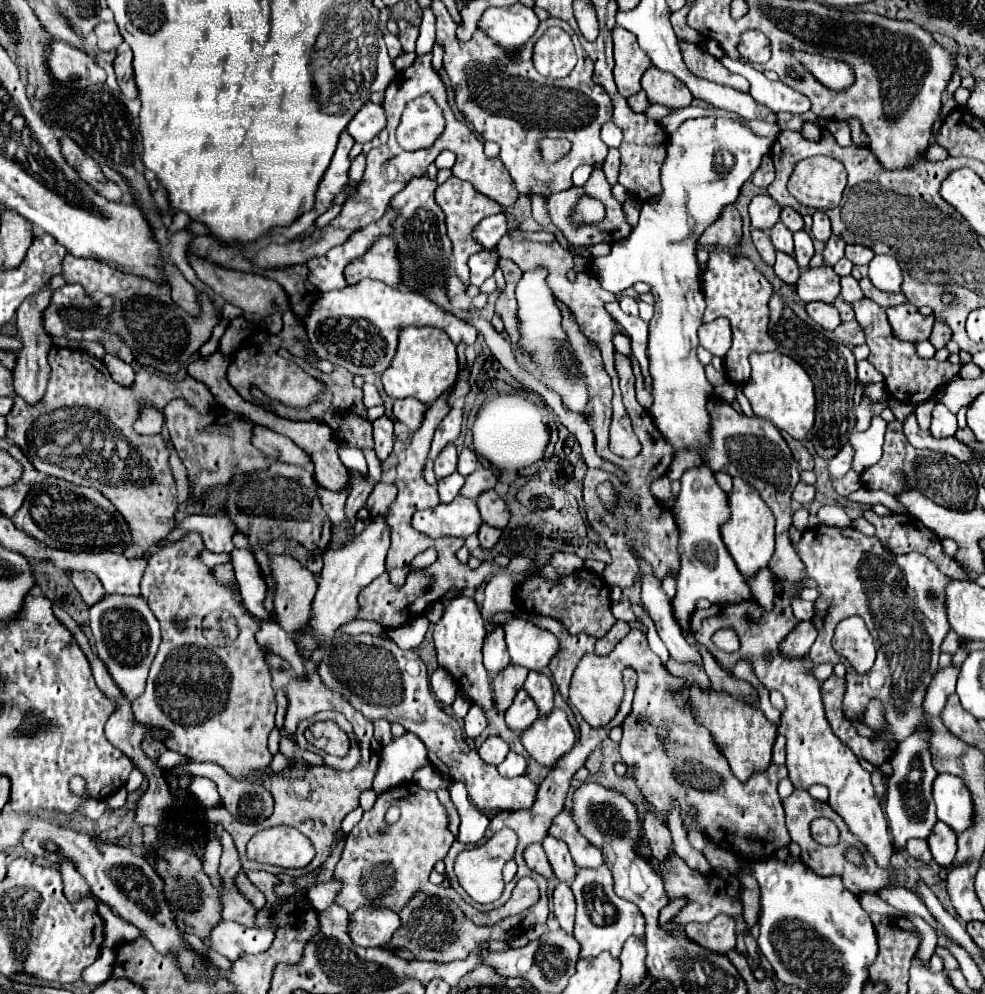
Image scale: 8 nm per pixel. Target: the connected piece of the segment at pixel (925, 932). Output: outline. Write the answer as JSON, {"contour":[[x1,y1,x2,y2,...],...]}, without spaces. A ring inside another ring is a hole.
{"contour":[[903,913,921,933,921,945,917,951,919,959,925,959,925,963,931,959,937,947,937,936,931,926,920,916,912,913]]}

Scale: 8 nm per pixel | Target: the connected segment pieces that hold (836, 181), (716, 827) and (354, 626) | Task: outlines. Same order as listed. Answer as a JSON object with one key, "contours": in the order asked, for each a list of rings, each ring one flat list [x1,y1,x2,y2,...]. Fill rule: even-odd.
{"contours":[[[809,157,795,165,787,189,805,207,833,209,847,185,847,171,833,157]],[[631,629,631,633,621,643,617,643,613,653,609,653,607,656,585,655,579,661,579,665,573,673,573,679,571,679,569,701,575,705,575,709,581,713,581,717,593,727,603,727,615,717,619,703,621,703,621,697,623,697,621,671,626,667,633,667,637,671,637,697,635,697,635,705,629,713,629,719,625,719,625,723,623,723,621,757,623,757,625,765,637,765,639,767,635,777,637,777,637,787,641,789,645,799,659,813,665,813,669,807,669,801,677,799,681,805,681,815,683,815,687,831,699,829,715,845,721,845,723,849,733,851,733,853,743,855,743,857,771,857,778,848,787,845,789,837,785,831,785,813,783,813,783,805,781,805,779,795,777,795,777,783,787,777,787,767,785,765,779,767,773,763,767,771,755,773,747,783,739,783,737,777,731,773,729,765,725,763,725,757,717,751,709,731,695,723,691,709,689,709,689,703,685,703,685,709,679,709,673,703,671,691,681,689,681,679,671,677,663,669,659,657,647,645,645,631],[689,807,697,807,697,815,699,815,697,821,691,821,687,817],[739,837,749,837,751,843,747,849,735,849],[767,839,772,839,772,843,768,846,765,845]],[[355,620,347,625,343,625,339,629,343,633,349,633,350,635,357,635,361,633,370,633,372,635,381,635,385,633,386,629,381,624,371,620]]]}

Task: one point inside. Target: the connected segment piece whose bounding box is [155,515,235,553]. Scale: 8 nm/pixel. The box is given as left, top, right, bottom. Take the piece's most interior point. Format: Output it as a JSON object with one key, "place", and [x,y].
{"place":[216,530]}

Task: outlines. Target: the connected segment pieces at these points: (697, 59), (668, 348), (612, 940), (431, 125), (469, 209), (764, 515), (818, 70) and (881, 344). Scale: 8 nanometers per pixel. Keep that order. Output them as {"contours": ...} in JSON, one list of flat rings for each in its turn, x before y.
{"contours":[[[679,41,681,47,681,55,685,59,685,65,689,67,689,71,693,75,697,75,699,79,707,79,725,87,733,87,737,91,749,91,749,83,745,77,741,75,733,75,729,73,719,59,715,59,713,55,701,51,701,47,697,43,689,43,689,41]],[[727,117,687,119,667,141,667,157,661,165,661,195,643,203,639,225,627,239,613,243,607,257,591,263,601,287,609,293,619,294,637,281,651,285,655,315,649,325,647,345,649,373,653,377,653,407,649,413,675,449,709,443,705,403,713,387,697,359,697,331,705,311,697,241,721,211,737,201,743,183,757,171,771,143,771,139,757,137]],[[601,865,599,869,579,869,571,883,571,889,577,901,577,917,575,917,573,935,581,945,581,955,579,955,581,959,597,957,603,951,619,959,621,947,629,937,645,935,645,919,641,911,631,901,625,901,615,895,611,871,605,865]],[[423,95,411,101,397,127,397,143,407,151,429,147,445,127,445,119,431,95]],[[449,177,445,183,441,183,441,185,437,187,435,199,437,199,437,205,439,205,439,207,443,209,443,213,445,213,447,233,453,245,453,256,455,258,454,268,456,274,459,279,463,281,463,285,467,287,467,285,470,285,470,272,467,265,469,257,479,251,486,250,481,244,473,241,471,229,473,229,483,217,499,213,501,207,499,207,493,199,481,195,471,183,465,183,465,181,461,181,461,179,457,179,457,177]],[[739,477,733,479,733,491,729,493,729,509,731,509,731,517,729,517,729,521,725,521,721,525,721,539,723,539,729,555,733,557,739,573,745,579,753,579,753,577,757,577,757,573,761,569,765,569,769,565,769,559,773,557,773,551,775,551,773,513,763,503,757,489,753,489]],[[793,51,793,55,799,59,801,65,805,65,811,71,813,77,819,79,821,85,825,85,833,91,849,89,855,79,853,69,843,61,835,61,825,55,811,55,805,51]],[[861,299,861,301,853,303,853,309,855,309,855,319,861,325,861,329,865,331,865,339,871,349,867,359,875,369,879,369,883,373,891,399,901,401,901,403,911,403,911,405,925,403,925,401,933,399,937,395,937,391,959,373,961,365,951,365,947,361,937,363,935,359,919,359,915,355,913,343,895,339,891,333,885,309,881,305,877,305,875,301]]]}

